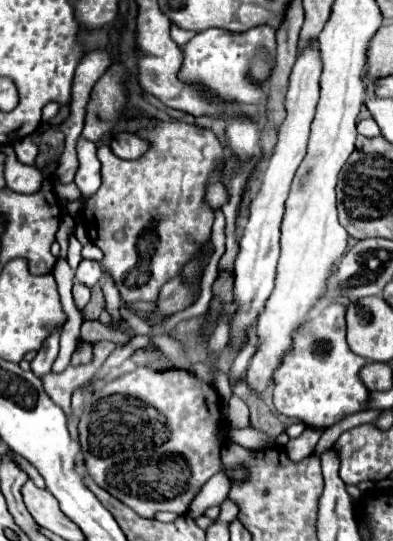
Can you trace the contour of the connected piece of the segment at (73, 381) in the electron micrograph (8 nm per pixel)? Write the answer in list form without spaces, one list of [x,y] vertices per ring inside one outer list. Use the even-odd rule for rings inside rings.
[[[96,342],[94,344],[94,358],[88,364],[68,366],[60,374],[50,372],[48,376],[44,374],[44,378],[42,378],[46,394],[52,396],[52,400],[66,412],[68,429],[72,438],[76,438],[78,435],[79,418],[74,416],[70,410],[70,396],[78,386],[88,382],[98,372],[98,368],[104,364],[104,360],[108,358],[108,354],[112,350],[114,350],[112,342]]]

